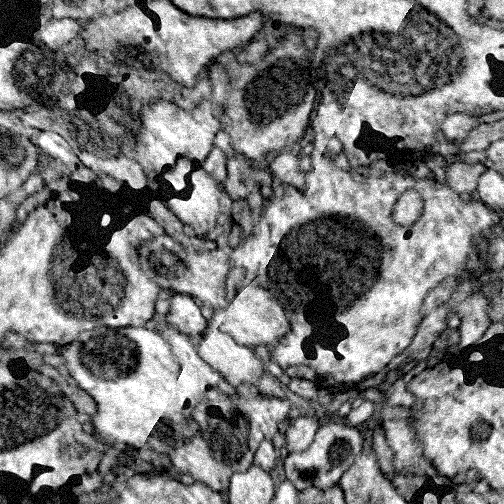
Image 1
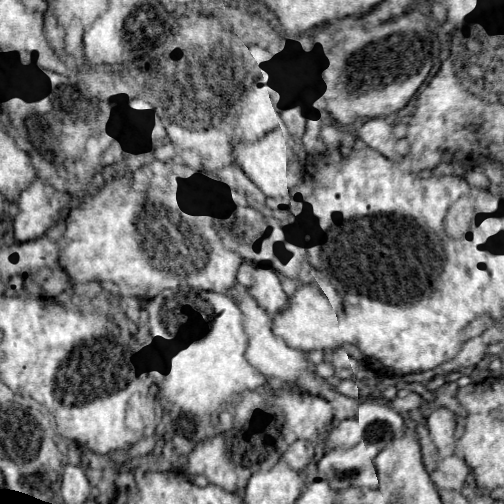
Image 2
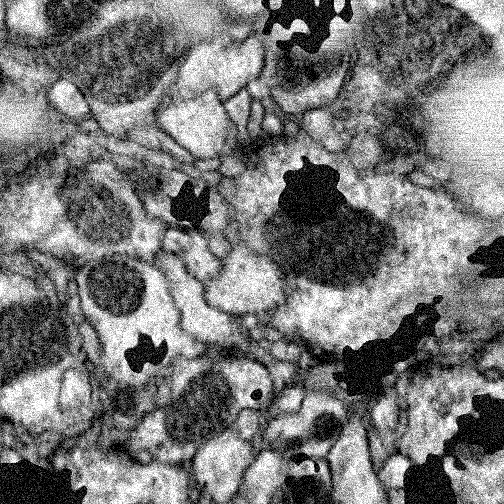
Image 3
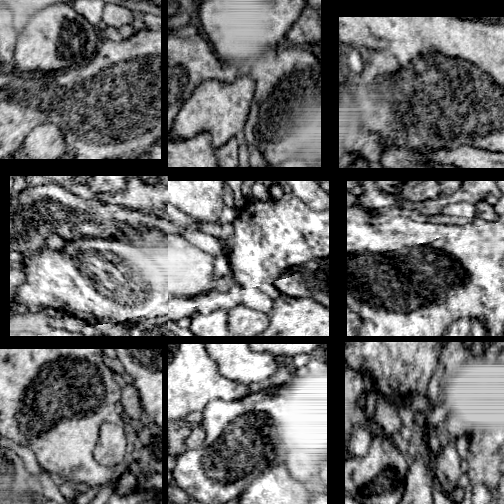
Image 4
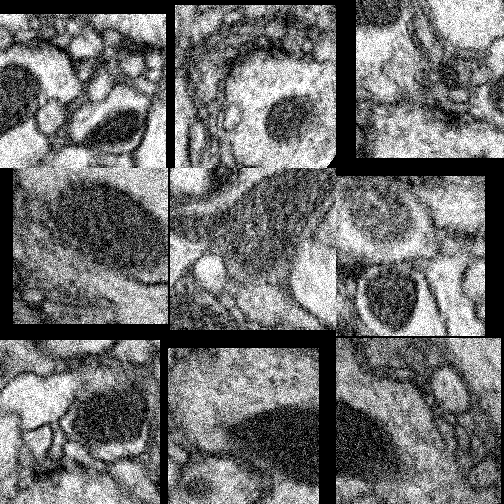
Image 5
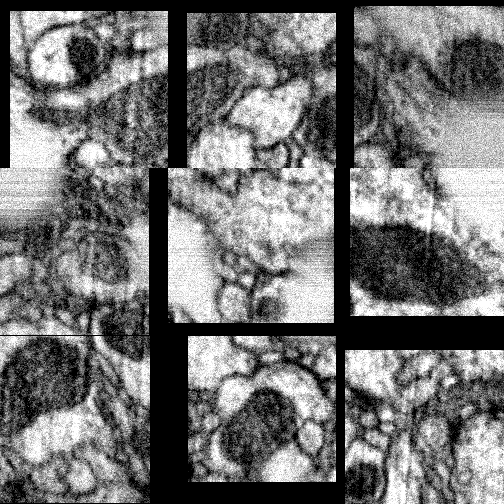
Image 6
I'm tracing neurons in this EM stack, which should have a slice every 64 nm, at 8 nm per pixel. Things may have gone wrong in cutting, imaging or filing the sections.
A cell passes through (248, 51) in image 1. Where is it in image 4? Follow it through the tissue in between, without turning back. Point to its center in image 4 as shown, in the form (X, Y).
(308, 29)

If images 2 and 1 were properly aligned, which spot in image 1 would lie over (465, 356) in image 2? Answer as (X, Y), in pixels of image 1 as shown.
(419, 339)

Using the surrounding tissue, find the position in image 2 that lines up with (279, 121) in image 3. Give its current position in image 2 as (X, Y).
(335, 132)

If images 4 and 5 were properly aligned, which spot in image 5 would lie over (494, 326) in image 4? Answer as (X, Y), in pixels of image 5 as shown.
(405, 503)

